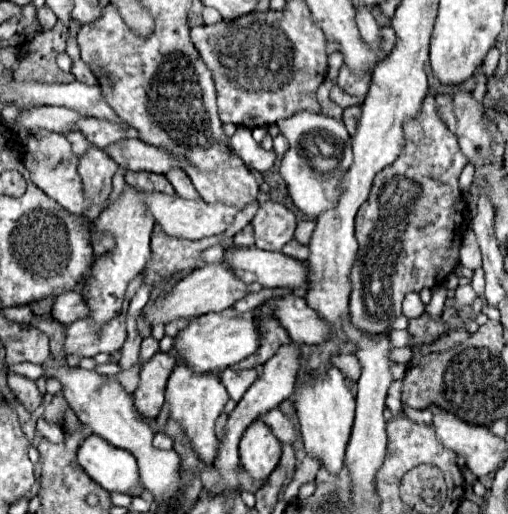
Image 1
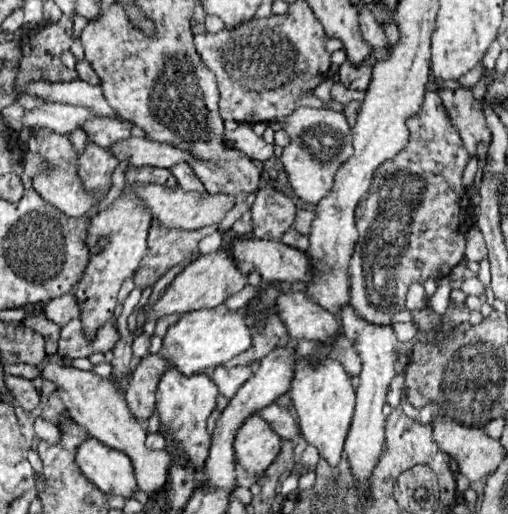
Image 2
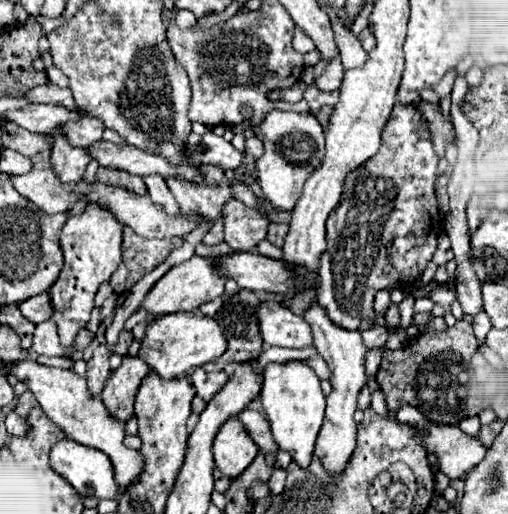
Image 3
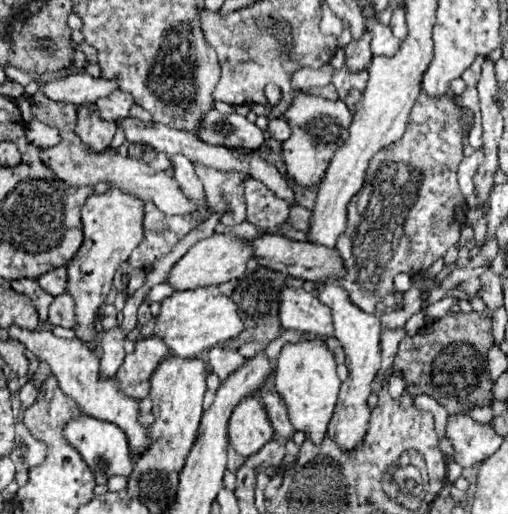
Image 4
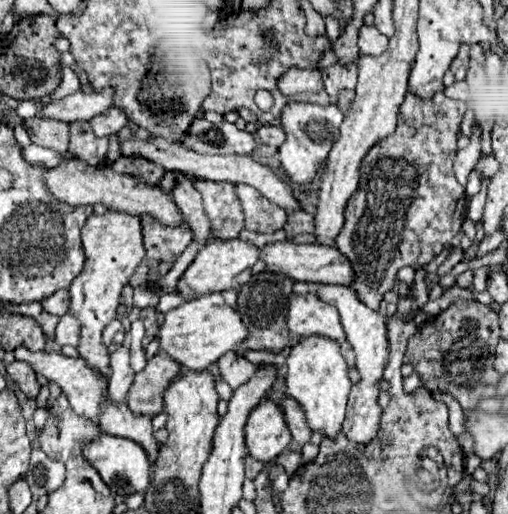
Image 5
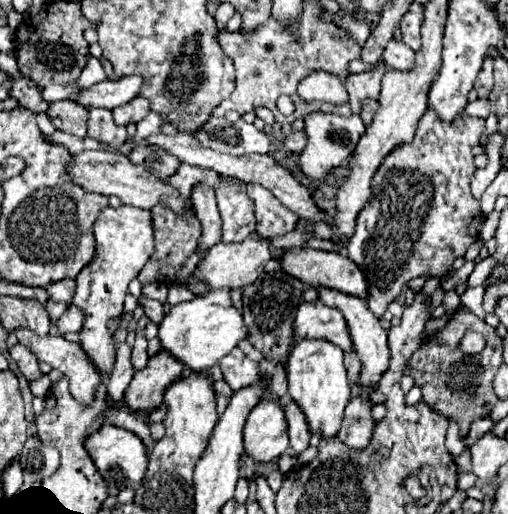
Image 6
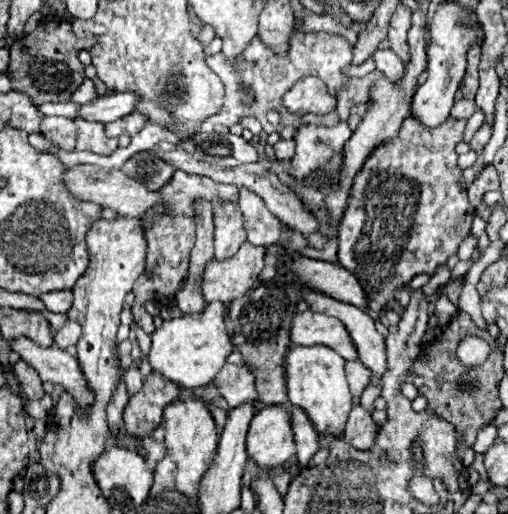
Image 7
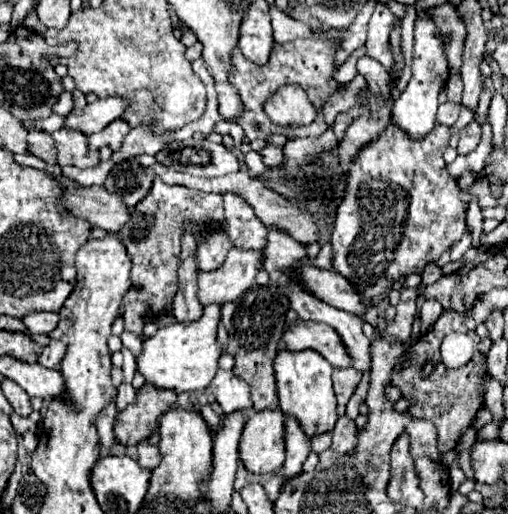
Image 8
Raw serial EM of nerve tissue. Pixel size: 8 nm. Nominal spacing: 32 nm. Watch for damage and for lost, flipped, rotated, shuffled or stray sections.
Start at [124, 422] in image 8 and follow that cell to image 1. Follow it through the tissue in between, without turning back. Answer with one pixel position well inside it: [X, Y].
[149, 398]

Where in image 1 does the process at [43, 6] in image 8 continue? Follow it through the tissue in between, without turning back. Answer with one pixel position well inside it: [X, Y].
[87, 10]

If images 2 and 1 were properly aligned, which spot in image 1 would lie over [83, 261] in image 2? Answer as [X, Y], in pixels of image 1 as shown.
[88, 259]

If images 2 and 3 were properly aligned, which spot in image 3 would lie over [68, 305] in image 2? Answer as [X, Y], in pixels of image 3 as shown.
[44, 304]

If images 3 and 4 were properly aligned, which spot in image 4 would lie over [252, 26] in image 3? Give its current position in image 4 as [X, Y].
[282, 8]

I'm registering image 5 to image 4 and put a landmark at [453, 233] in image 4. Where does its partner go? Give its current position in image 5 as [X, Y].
[453, 225]

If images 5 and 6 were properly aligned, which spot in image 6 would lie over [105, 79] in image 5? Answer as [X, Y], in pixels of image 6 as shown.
[129, 71]

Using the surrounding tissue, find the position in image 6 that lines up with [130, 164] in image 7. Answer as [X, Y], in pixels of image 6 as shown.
[136, 152]

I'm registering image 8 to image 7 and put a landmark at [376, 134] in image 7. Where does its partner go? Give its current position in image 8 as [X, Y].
[364, 141]

